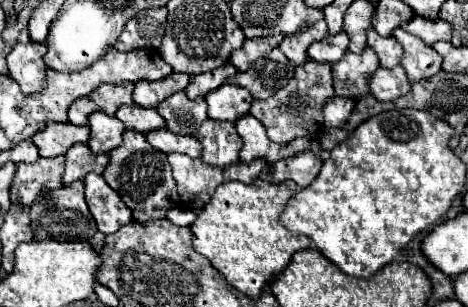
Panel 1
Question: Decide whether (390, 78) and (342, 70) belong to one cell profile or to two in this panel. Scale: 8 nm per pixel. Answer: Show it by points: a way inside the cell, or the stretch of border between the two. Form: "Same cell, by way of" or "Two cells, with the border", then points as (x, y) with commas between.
Two cells, with the border (370, 92), (368, 80), (370, 79), (370, 76), (372, 76), (372, 74), (380, 66)

